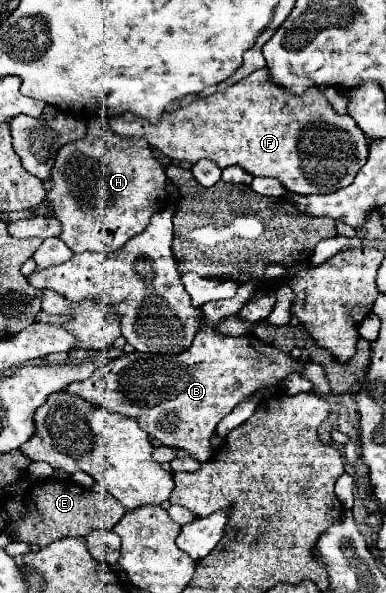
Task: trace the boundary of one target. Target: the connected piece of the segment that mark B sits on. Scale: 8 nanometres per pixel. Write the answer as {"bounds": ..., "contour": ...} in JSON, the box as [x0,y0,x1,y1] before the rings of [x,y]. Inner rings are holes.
{"bounds":[64,283,330,462],"contour":[[[252,283],[239,286],[236,295],[233,298],[218,300],[218,302],[206,302],[200,310],[202,310],[202,324],[200,330],[196,332],[196,338],[192,342],[192,346],[176,356],[168,356],[168,354],[140,354],[140,352],[132,352],[132,354],[124,354],[116,360],[112,360],[110,364],[106,364],[104,368],[98,368],[90,378],[80,380],[80,382],[72,382],[70,386],[64,388],[64,392],[80,396],[82,400],[86,400],[88,404],[94,406],[102,406],[110,412],[118,412],[122,416],[134,418],[138,422],[138,426],[148,432],[150,438],[158,440],[164,446],[170,448],[182,448],[186,450],[192,458],[206,462],[212,456],[212,448],[210,448],[210,436],[216,430],[216,424],[232,412],[232,408],[236,404],[240,404],[242,400],[250,398],[254,392],[258,392],[260,388],[270,388],[276,386],[278,382],[282,382],[286,376],[290,376],[292,372],[302,374],[304,378],[308,378],[314,386],[314,394],[320,398],[328,398],[330,396],[330,388],[328,388],[328,378],[326,372],[320,368],[320,364],[312,362],[312,360],[302,360],[302,358],[294,358],[292,354],[280,352],[280,348],[266,344],[264,340],[258,340],[254,334],[250,336],[224,336],[218,332],[218,326],[222,324],[224,318],[236,314],[245,304],[247,304],[255,294]]]}

